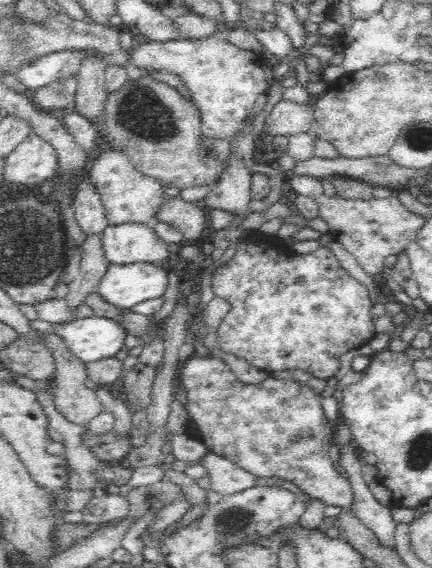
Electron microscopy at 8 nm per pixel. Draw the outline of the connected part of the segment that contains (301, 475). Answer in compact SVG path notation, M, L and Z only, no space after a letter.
M193 355L180 363L177 382L187 396L185 409L189 420L186 436L203 443L209 451L232 461L257 479L279 477L281 481L295 484L311 500L325 505L347 509L353 504L353 490L348 479L341 477L341 471L329 458L329 447L334 440L335 429L331 428L330 421L324 415L323 397L311 387L291 379L273 379L272 376L258 385L245 385L224 361L213 356L205 358L199 355Z

